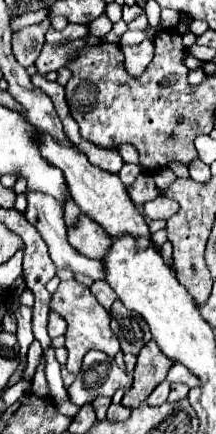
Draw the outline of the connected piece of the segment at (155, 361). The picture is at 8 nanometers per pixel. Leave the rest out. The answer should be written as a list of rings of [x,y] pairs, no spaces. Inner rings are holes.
[[[149,341],[139,357],[137,357],[137,365],[135,365],[135,373],[133,373],[133,385],[131,389],[125,393],[121,405],[135,409],[141,403],[147,401],[147,397],[151,395],[151,391],[165,381],[169,367],[173,365],[171,359],[167,359],[159,349],[155,341]]]

